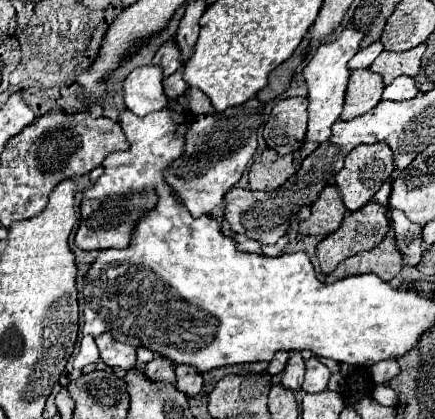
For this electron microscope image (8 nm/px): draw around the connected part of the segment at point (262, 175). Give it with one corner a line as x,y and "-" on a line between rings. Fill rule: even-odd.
265,149
255,157
249,169
249,187
253,191
275,191
295,173
293,155
279,155

